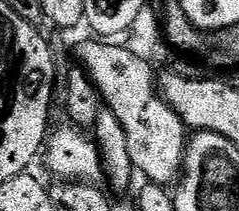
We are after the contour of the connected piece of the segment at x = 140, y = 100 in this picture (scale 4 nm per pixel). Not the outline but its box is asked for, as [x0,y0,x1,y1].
[77,40,188,187]

